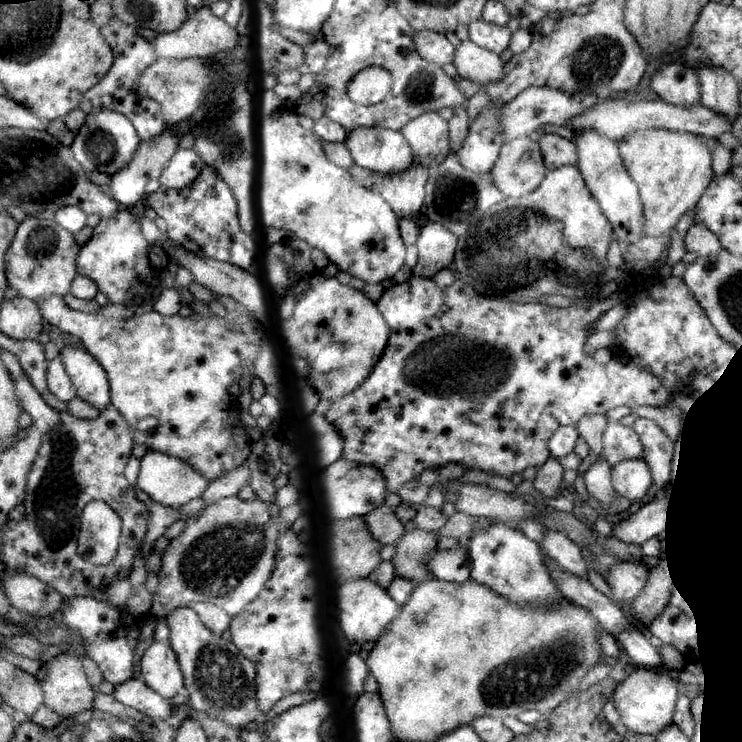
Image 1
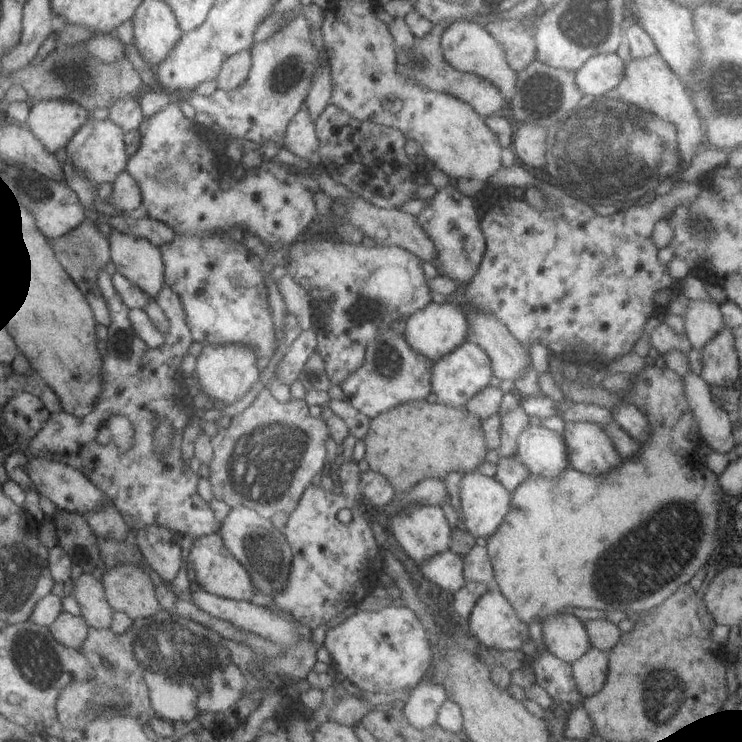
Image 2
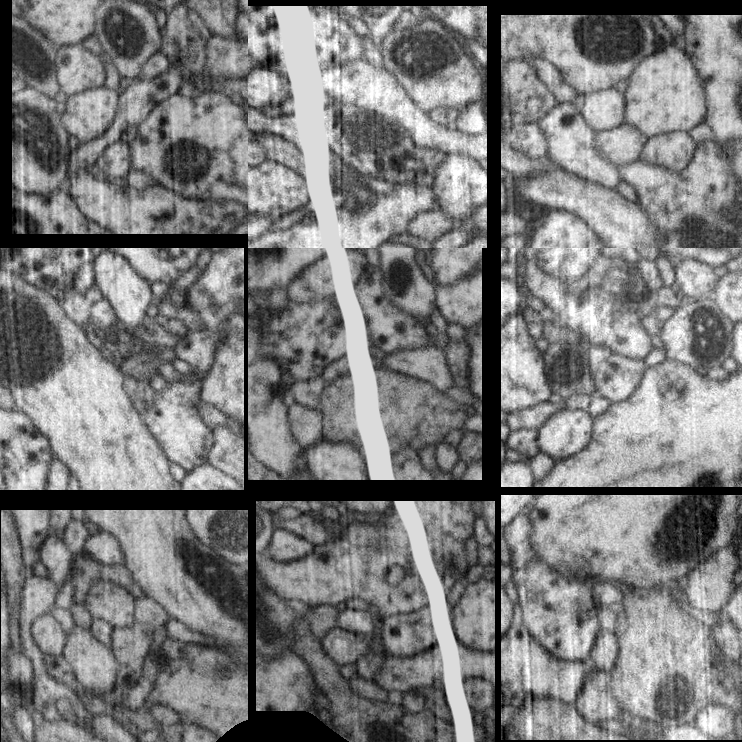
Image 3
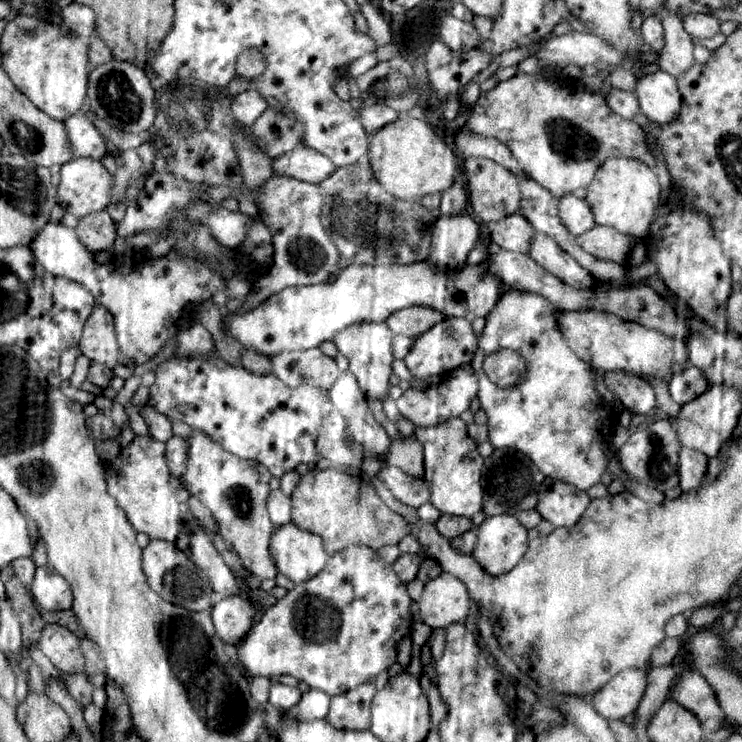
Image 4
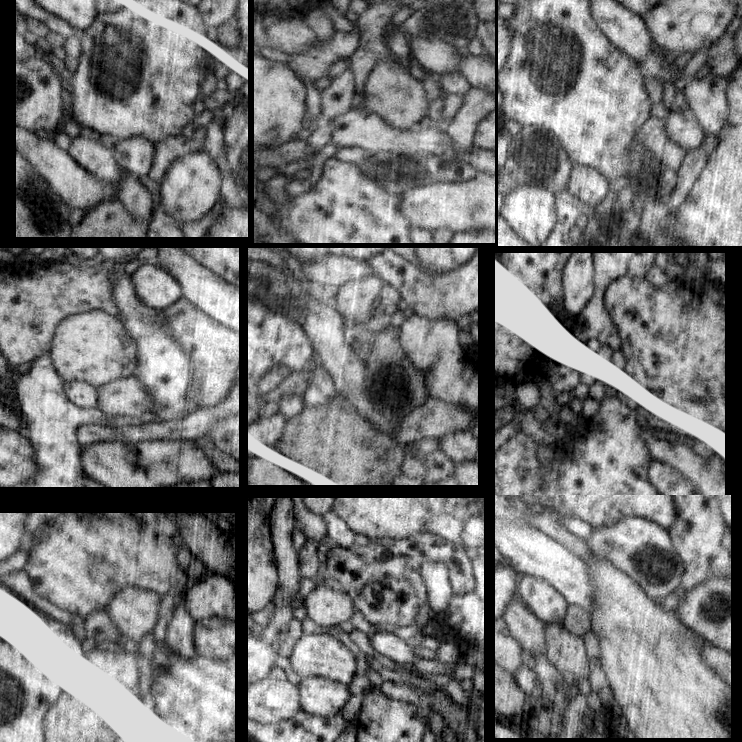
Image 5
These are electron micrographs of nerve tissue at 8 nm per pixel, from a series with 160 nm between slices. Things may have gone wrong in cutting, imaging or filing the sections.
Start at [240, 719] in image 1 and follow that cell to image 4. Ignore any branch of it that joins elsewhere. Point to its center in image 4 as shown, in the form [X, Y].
[173, 575]

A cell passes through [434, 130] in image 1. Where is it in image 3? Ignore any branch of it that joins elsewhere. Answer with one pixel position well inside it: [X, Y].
[528, 98]

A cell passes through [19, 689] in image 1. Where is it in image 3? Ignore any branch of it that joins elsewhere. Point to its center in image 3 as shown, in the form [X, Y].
[95, 666]

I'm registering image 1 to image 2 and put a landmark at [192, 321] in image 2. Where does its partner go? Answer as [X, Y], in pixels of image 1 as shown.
[133, 418]

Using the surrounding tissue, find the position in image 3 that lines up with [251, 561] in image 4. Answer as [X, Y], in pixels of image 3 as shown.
[273, 468]

